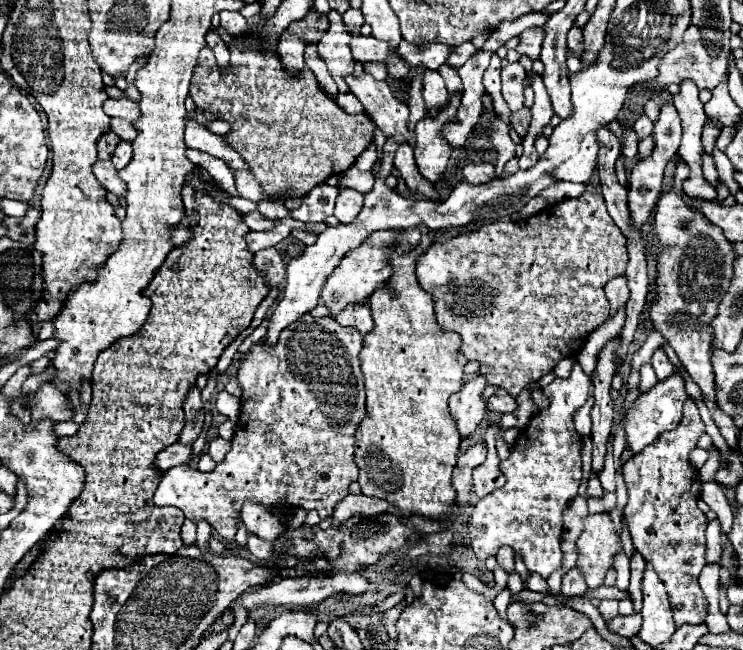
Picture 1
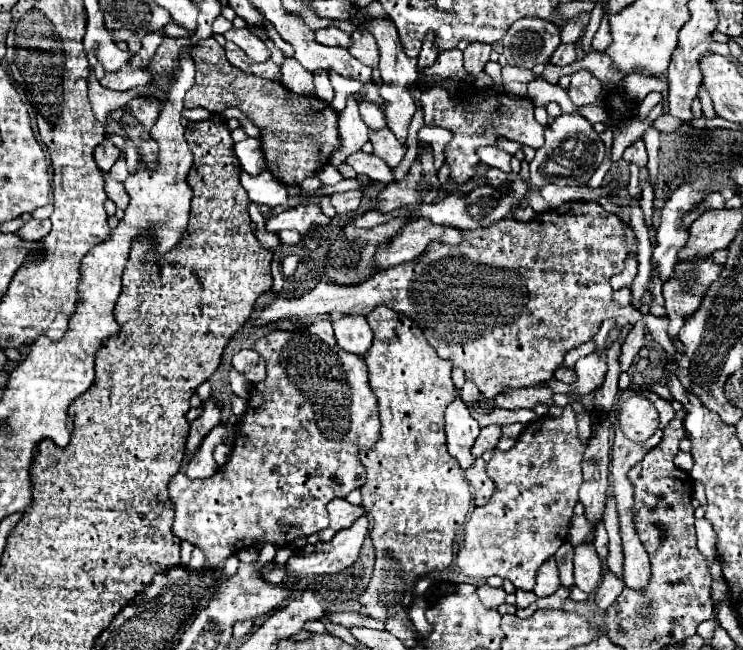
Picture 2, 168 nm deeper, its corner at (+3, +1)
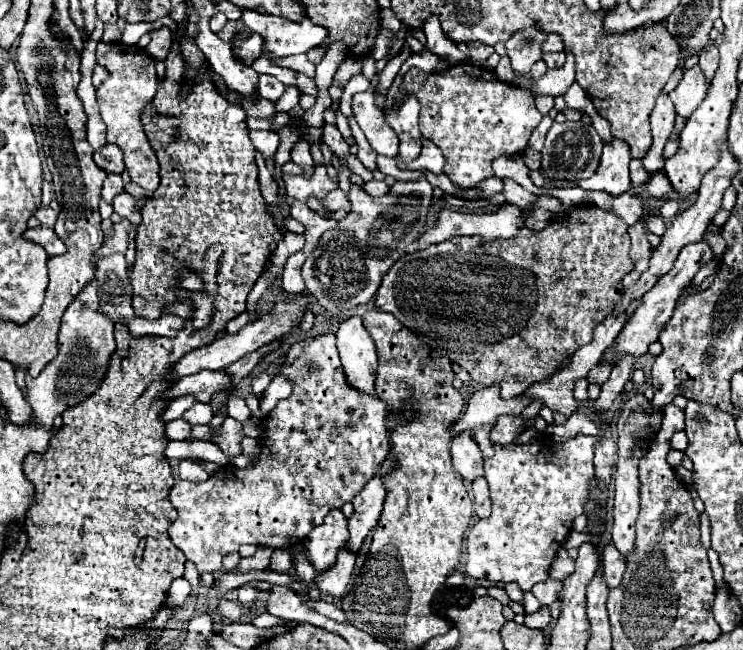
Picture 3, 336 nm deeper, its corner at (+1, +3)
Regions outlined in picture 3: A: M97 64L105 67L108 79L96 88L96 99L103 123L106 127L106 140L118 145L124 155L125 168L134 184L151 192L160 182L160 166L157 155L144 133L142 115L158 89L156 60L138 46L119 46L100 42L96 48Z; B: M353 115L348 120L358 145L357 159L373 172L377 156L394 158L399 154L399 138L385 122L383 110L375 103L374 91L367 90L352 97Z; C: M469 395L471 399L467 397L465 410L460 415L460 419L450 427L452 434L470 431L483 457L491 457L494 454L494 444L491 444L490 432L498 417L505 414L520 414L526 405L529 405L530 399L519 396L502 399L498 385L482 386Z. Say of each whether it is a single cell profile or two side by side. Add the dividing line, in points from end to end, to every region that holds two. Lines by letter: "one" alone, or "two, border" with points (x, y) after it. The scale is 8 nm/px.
A: one
B: two, border (353, 115), (368, 144), (377, 155)
C: one

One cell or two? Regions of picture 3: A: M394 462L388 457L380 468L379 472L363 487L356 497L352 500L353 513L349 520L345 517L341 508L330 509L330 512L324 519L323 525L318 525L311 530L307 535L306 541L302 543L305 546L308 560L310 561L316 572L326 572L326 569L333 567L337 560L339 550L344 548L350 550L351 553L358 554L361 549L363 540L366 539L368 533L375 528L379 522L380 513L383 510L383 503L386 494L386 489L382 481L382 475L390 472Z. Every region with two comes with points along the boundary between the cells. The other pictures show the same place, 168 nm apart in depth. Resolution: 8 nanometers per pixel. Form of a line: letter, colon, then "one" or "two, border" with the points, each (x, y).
A: two, border (348, 520), (348, 538), (342, 544), (343, 547)

